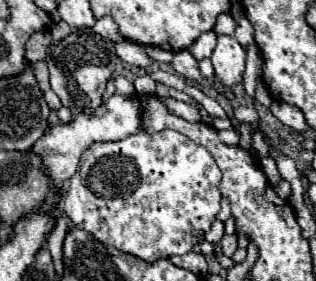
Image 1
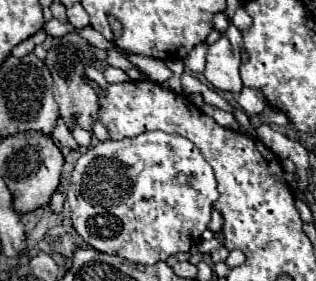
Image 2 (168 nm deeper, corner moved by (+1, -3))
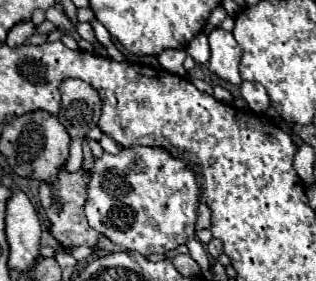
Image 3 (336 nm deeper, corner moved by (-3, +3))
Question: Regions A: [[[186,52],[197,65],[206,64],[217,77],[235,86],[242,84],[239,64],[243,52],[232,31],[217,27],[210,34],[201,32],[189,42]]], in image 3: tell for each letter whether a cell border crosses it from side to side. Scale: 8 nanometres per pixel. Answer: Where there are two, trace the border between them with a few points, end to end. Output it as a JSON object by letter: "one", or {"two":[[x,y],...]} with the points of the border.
{"A":{"two":[[208,34],[210,56],[206,63]]}}

